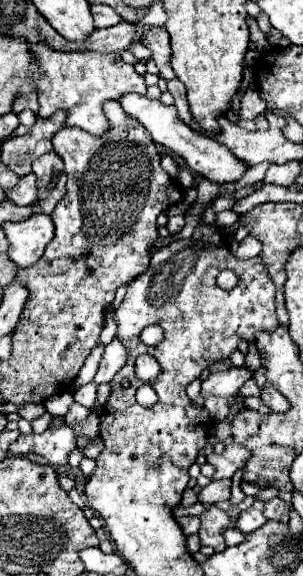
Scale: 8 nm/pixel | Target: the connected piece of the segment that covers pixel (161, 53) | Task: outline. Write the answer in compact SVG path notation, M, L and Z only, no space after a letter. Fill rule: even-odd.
M154 27L150 31L144 33L144 39L142 39L142 45L146 45L150 51L152 51L152 61L156 63L156 67L160 69L160 77L162 79L174 79L174 71L170 67L170 37L168 37L168 31L166 29L160 29L160 27Z

